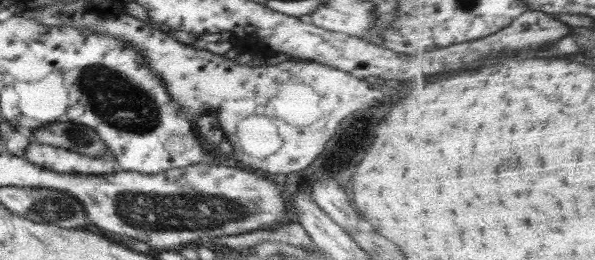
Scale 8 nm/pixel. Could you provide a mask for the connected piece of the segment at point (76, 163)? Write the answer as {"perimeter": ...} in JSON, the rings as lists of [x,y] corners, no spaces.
{"perimeter":[[[29,142],[25,148],[24,160],[57,173],[71,175],[106,175],[118,170],[113,152],[105,147],[104,156],[91,158],[64,149],[57,150],[55,146]]]}

